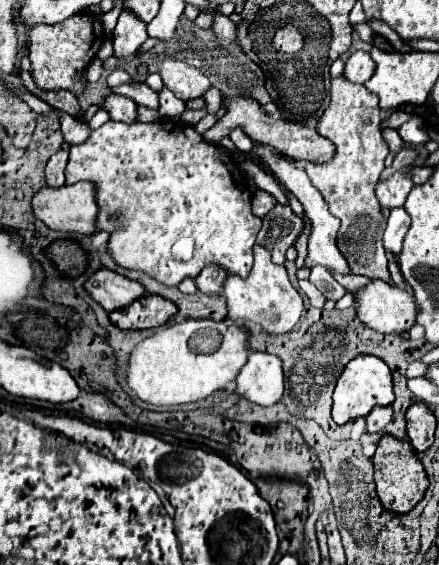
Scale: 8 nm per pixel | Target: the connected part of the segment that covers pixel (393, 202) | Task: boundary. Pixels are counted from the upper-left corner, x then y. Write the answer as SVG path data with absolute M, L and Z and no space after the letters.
M404 169L396 171L388 181L378 183L376 197L378 197L382 207L394 209L394 207L402 207L404 205L404 199L410 193L410 189L414 187L414 183L408 177L404 177L402 173L404 173Z

